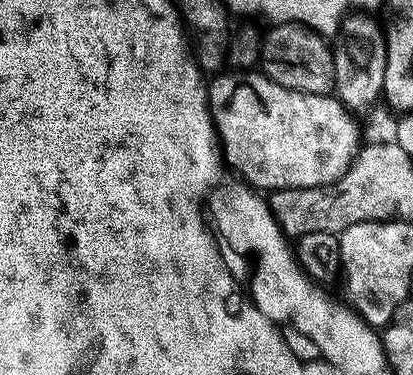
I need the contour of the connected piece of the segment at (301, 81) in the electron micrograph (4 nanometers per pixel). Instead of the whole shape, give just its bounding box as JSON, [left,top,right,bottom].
[257,21,335,94]

